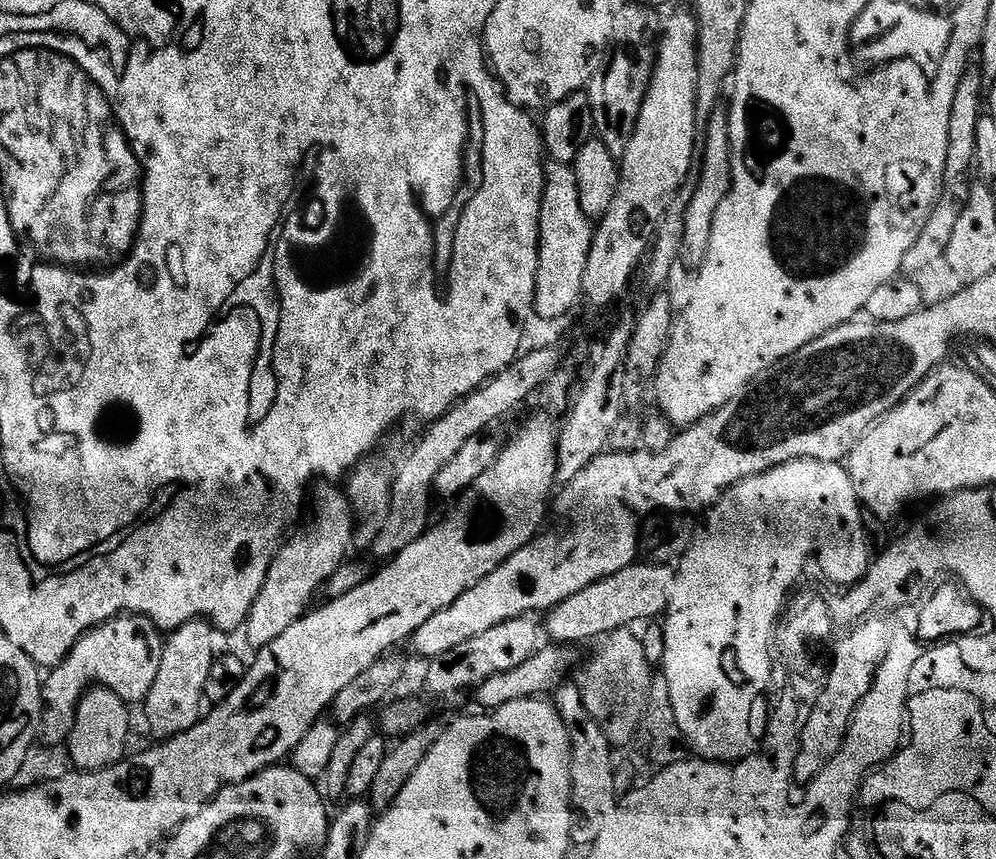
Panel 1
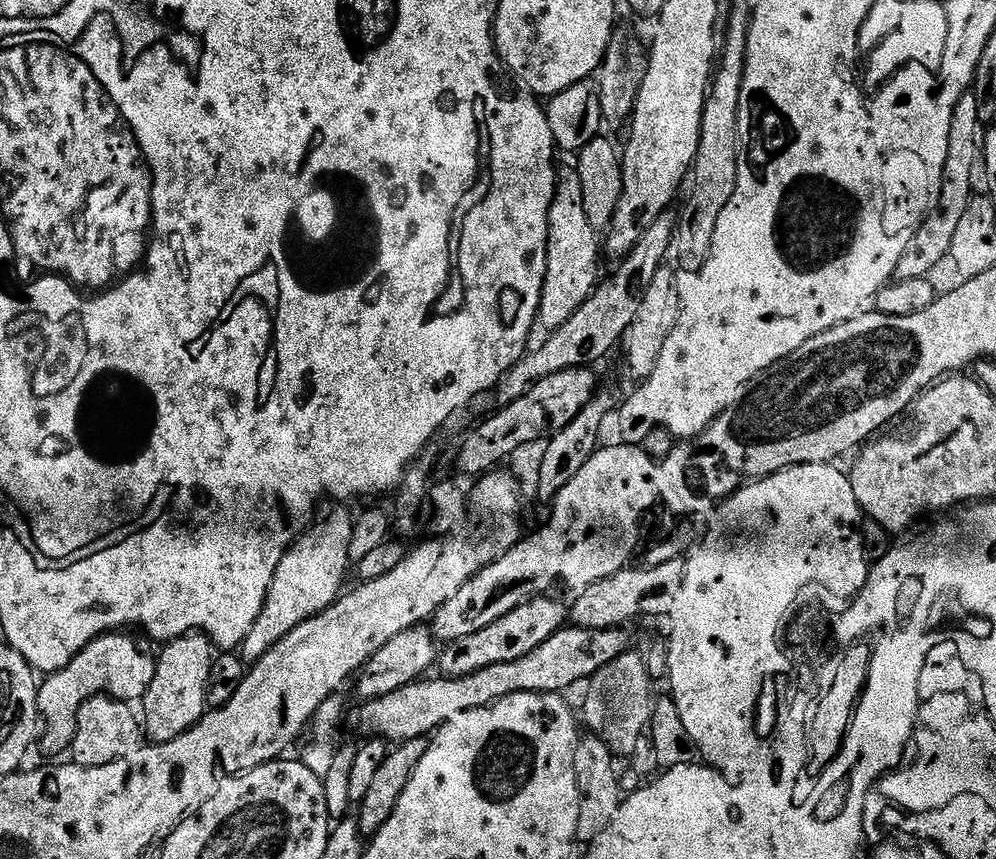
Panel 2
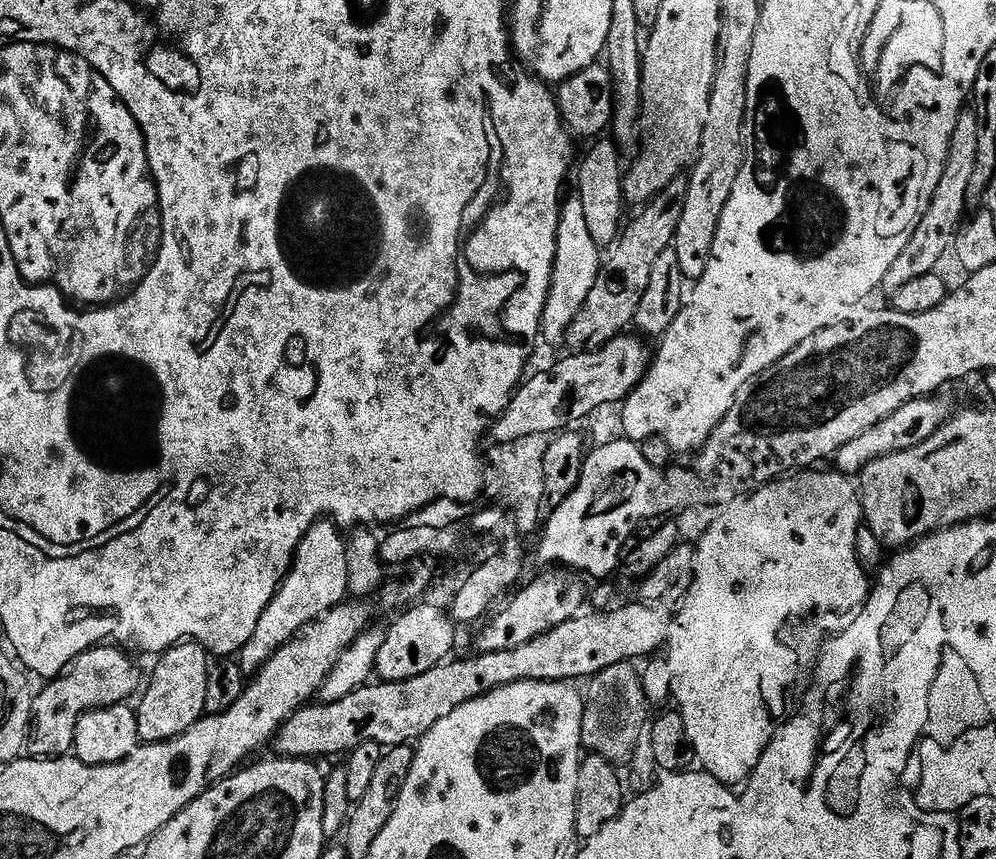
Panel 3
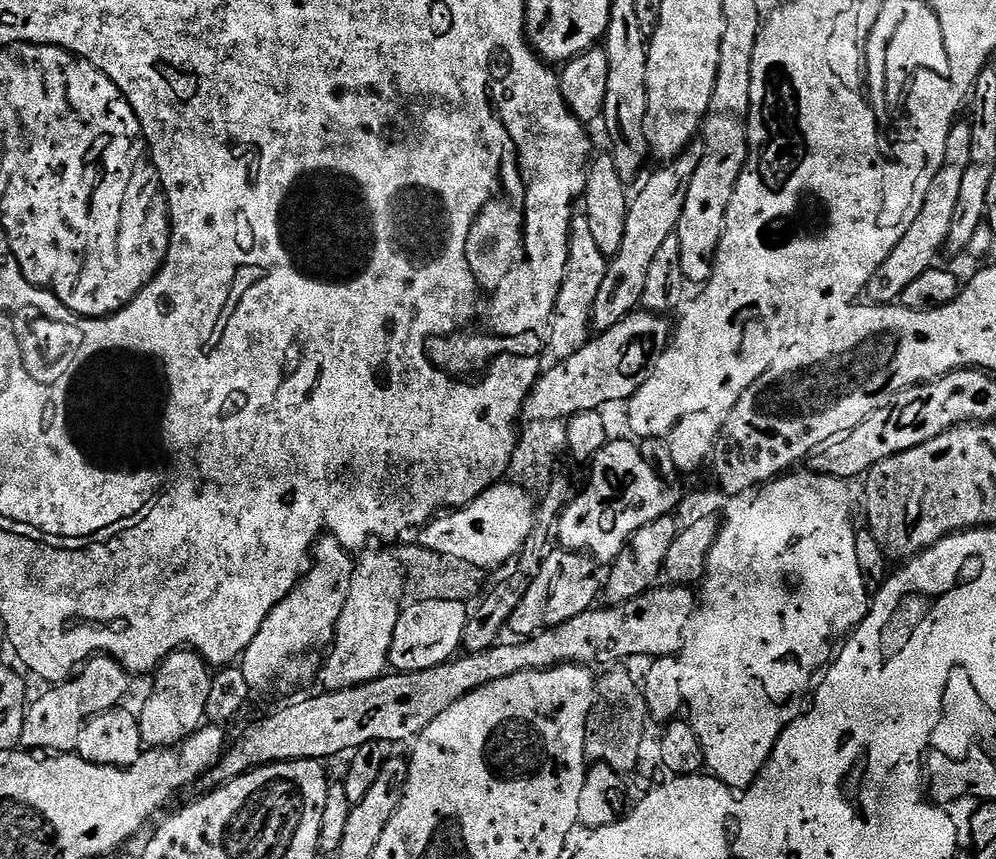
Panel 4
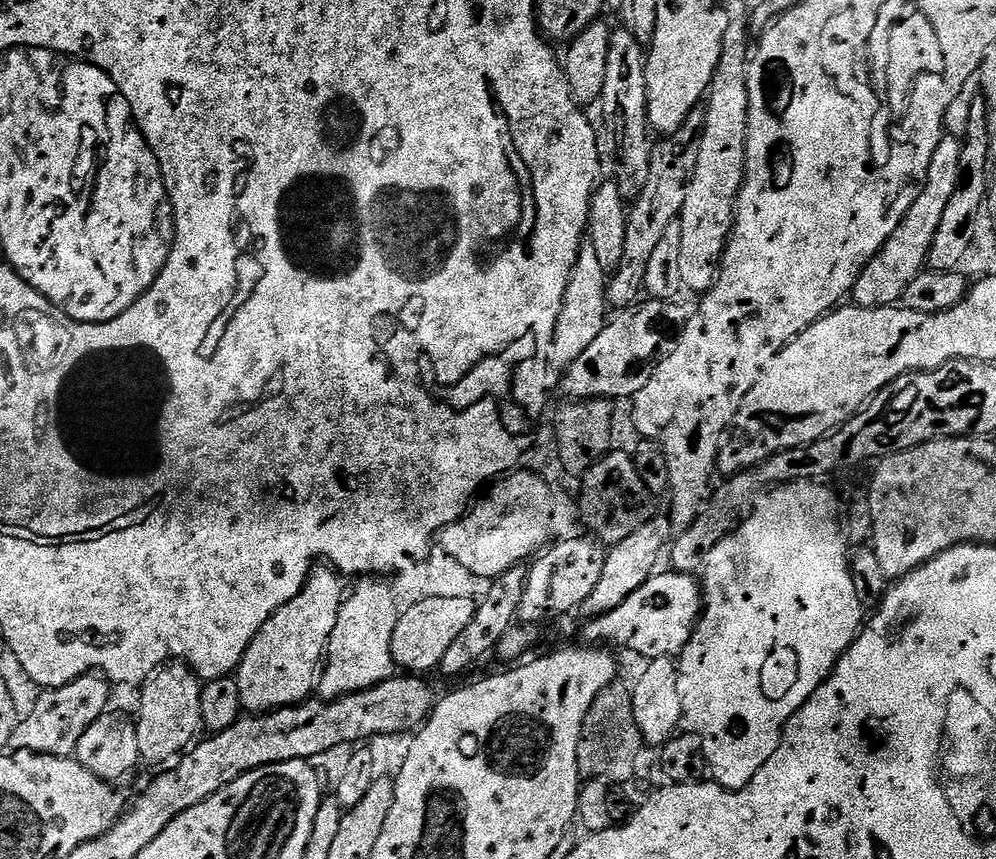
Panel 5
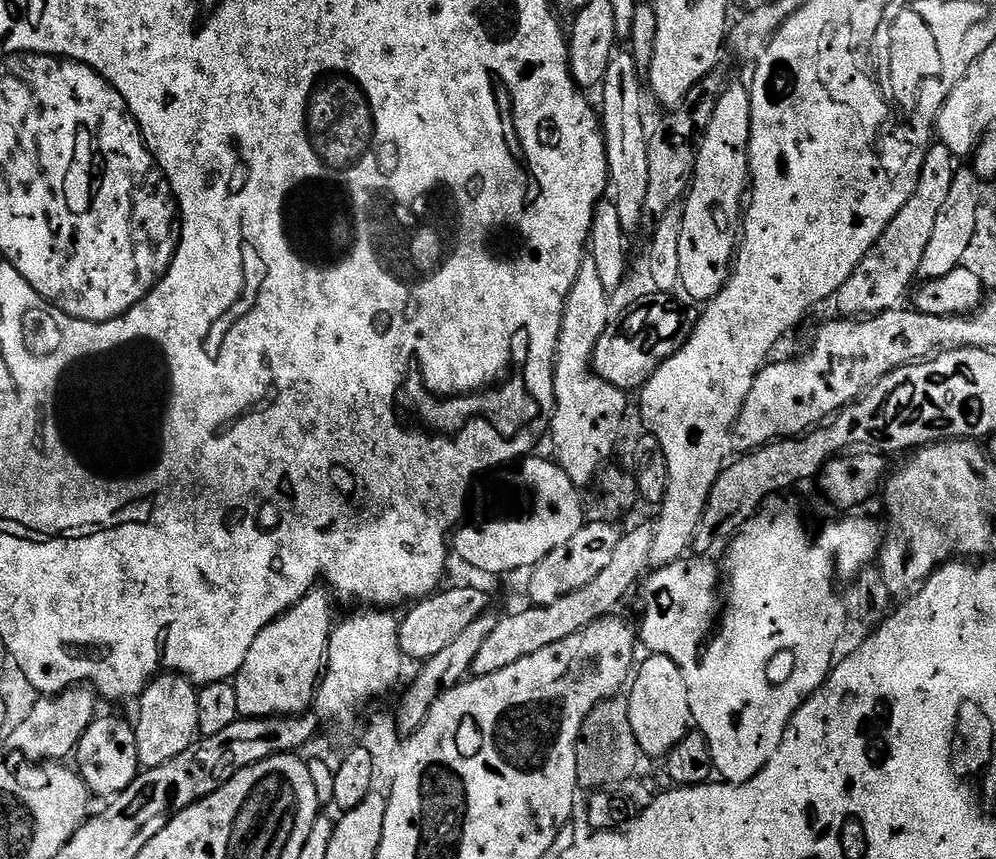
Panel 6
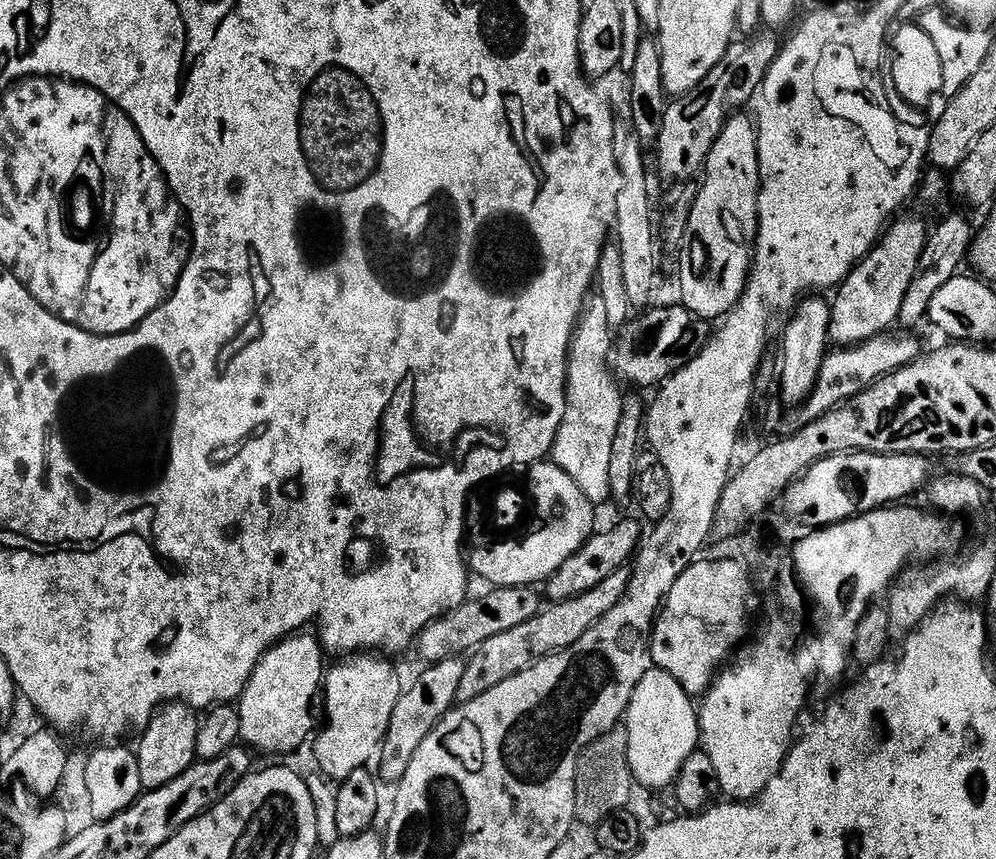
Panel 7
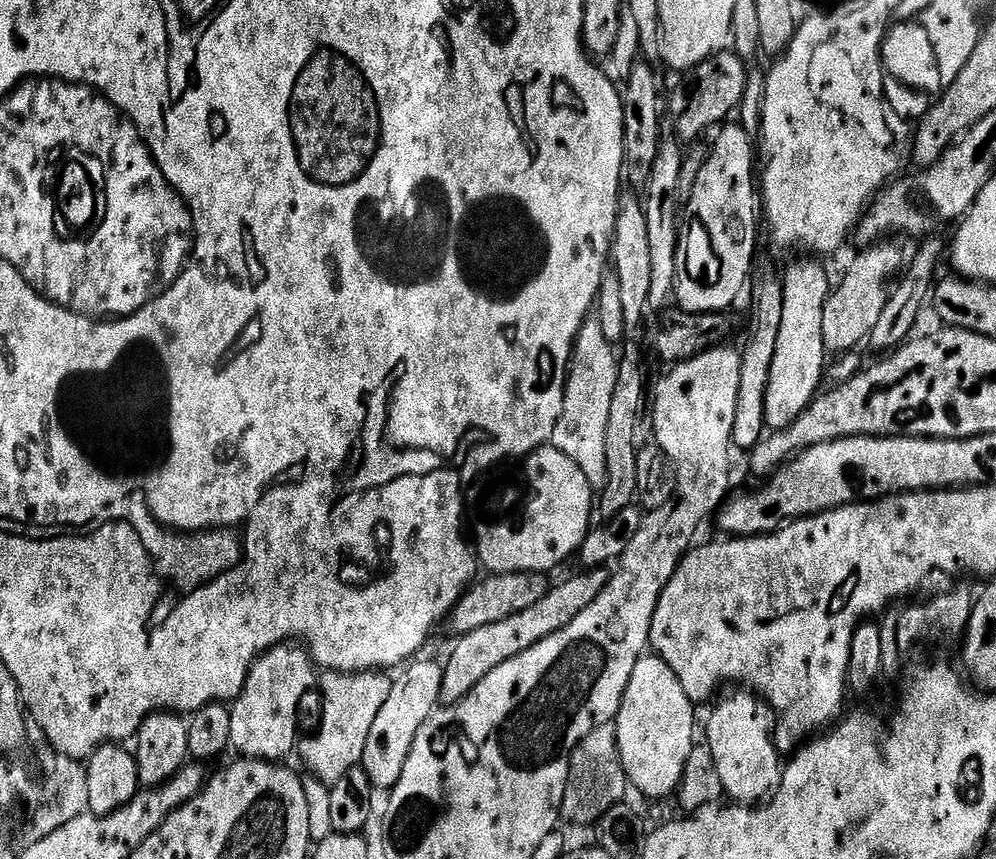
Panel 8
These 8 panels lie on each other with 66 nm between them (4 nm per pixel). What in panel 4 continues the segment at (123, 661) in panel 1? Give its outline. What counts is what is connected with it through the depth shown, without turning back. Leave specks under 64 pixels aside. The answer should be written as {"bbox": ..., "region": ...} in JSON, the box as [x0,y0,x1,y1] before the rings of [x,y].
{"bbox":[19,654,129,754],"region":[[[97,654],[91,660],[85,660],[68,679],[49,687],[52,688],[49,692],[42,693],[33,704],[31,701],[27,705],[19,747],[44,754],[75,753],[84,722],[117,707],[128,692],[128,680],[129,673],[111,656]]]}

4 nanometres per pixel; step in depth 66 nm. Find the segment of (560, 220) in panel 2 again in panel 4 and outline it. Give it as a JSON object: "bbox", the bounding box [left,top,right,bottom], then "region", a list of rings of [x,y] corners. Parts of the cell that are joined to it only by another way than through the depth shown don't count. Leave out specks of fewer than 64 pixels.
{"bbox":[546,218,608,358],"region":[[[580,218],[573,223],[568,241],[568,265],[564,271],[564,281],[558,290],[556,311],[550,324],[552,337],[547,337],[546,348],[553,352],[553,357],[563,358],[574,354],[584,347],[590,339],[592,311],[598,298],[598,290],[602,290],[602,278],[608,269],[608,260],[598,250],[594,238],[590,235],[587,220]]]}

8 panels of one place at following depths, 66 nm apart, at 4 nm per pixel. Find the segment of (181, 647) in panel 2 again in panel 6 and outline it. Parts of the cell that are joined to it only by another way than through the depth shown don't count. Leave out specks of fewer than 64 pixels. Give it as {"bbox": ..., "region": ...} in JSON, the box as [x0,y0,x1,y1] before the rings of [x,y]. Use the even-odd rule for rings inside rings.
{"bbox":[134,674,201,770],"region":[[[160,674],[140,693],[140,713],[134,719],[136,745],[140,767],[155,770],[179,761],[180,756],[197,743],[201,735],[199,730],[198,688],[183,674]],[[168,675],[168,676],[164,676]]]}

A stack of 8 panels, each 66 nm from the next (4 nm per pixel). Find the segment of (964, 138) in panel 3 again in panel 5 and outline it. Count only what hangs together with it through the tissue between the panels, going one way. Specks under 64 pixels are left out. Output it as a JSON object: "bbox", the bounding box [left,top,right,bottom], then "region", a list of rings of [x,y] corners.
{"bbox":[851,134,963,308],"region":[[[945,134],[941,138],[914,206],[908,211],[898,230],[890,234],[880,253],[862,270],[851,290],[851,299],[856,299],[853,301],[859,307],[886,308],[903,301],[906,286],[910,286],[910,282],[914,282],[914,278],[918,278],[918,274],[925,271],[930,246],[934,246],[934,236],[941,225],[942,214],[959,186],[963,148],[959,136]]]}

